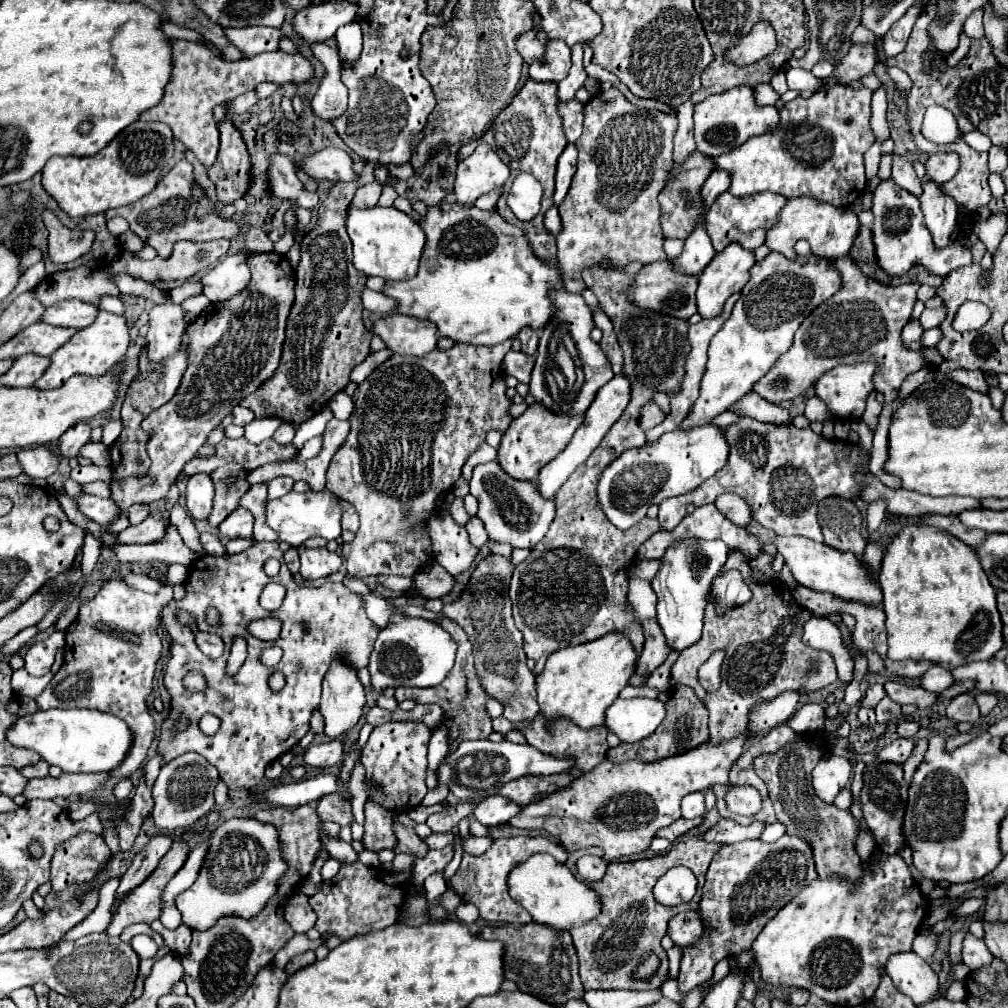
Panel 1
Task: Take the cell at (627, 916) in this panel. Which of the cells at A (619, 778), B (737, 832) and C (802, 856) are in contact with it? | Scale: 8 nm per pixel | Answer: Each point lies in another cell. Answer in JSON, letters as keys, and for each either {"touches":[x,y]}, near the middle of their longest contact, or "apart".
{"A":{"touches":[624,859]},"B":{"touches":[709,842]},"C":{"touches":[705,876]}}

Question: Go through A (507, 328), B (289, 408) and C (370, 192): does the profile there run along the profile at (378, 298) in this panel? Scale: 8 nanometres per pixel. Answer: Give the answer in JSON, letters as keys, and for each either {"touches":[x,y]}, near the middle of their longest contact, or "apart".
{"A":{"touches":[392,298]},"B":{"touches":[360,298]},"C":"apart"}

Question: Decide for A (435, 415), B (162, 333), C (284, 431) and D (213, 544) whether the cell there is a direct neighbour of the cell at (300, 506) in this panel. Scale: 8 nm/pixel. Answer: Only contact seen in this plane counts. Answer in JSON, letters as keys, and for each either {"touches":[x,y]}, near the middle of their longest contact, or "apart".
{"A":{"touches":[334,492]},"B":"apart","C":"apart","D":"apart"}

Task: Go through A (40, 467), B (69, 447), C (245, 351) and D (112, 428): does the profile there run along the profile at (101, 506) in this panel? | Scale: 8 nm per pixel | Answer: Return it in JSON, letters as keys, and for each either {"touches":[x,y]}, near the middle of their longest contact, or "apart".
{"A":"apart","B":"apart","C":{"touches":[115,504]},"D":"apart"}

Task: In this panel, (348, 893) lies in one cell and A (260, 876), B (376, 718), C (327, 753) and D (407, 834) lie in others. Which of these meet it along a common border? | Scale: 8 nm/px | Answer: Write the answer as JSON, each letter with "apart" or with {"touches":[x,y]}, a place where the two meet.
{"A":"apart","B":"apart","C":"apart","D":{"touches":[424,854]}}

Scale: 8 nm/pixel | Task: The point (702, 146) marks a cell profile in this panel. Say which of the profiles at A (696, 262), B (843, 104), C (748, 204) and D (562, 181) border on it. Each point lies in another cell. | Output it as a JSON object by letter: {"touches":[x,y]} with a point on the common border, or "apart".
{"A":"apart","B":{"touches":[751,137]},"C":"apart","D":"apart"}

